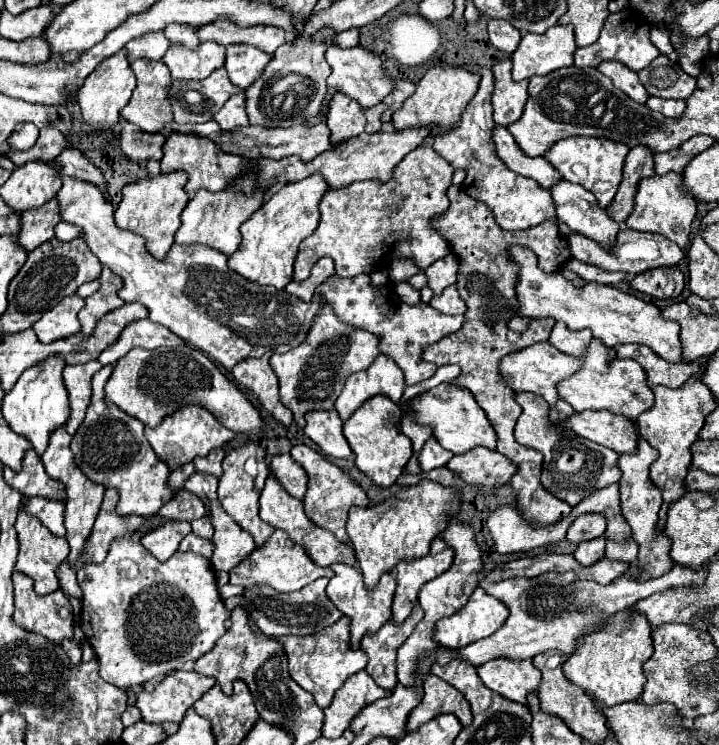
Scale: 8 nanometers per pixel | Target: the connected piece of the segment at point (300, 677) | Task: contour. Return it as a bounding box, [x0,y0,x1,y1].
[273,617,367,709]

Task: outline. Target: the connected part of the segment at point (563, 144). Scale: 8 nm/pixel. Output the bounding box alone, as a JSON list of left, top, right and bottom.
[545,137,629,207]

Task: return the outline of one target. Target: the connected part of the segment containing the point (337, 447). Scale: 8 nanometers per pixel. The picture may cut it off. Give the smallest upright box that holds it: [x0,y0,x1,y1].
[305,411,351,459]

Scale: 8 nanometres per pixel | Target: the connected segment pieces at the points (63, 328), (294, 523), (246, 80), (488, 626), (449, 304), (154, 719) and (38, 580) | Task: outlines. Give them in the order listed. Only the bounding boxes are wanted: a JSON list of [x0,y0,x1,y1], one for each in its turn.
[[33,295,85,343],[259,475,357,567],[225,45,271,89],[433,587,509,649],[429,287,465,315],[137,671,213,723],[15,513,69,595]]

